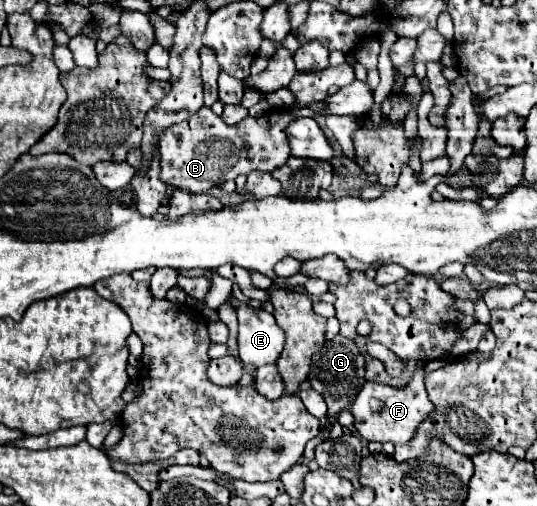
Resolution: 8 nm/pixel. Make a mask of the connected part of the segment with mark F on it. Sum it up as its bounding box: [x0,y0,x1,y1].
[350,369,434,445]

